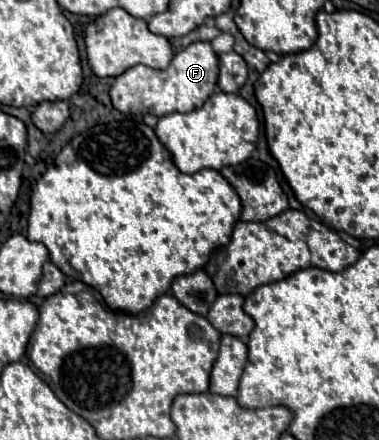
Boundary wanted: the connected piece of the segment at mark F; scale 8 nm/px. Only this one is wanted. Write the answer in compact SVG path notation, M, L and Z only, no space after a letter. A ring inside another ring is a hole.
M193 42L175 52L167 70L153 70L147 66L133 66L115 78L109 98L115 110L123 114L153 114L165 116L171 112L191 112L201 108L207 96L215 92L219 62L209 42Z

